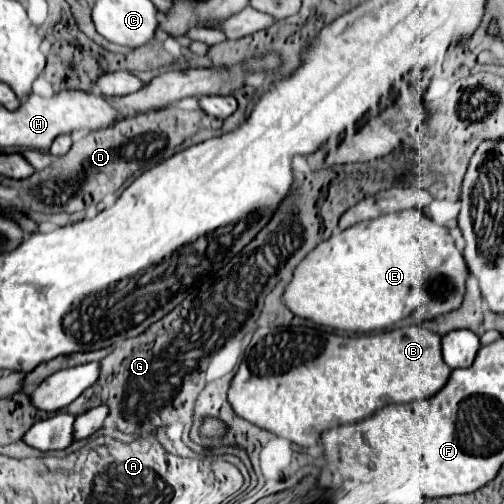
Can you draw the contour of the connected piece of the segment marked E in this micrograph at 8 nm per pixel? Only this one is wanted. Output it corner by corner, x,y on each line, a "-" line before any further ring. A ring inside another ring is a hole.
403,210
359,222
317,244
295,268
291,282
285,286
283,302
295,316
321,326
345,332
377,332
373,330
373,322
391,322
393,326
411,316
419,306
423,306
425,320
459,308
465,294
465,268
465,260
447,228
429,220
421,210

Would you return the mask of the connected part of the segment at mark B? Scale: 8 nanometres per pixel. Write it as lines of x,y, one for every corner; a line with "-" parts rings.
417,324
365,336
337,336
303,326
257,328
231,380
227,400
237,416
307,448
317,446
321,432
327,428
359,422
391,402
413,402
437,394
449,380
449,372
441,358
441,336

